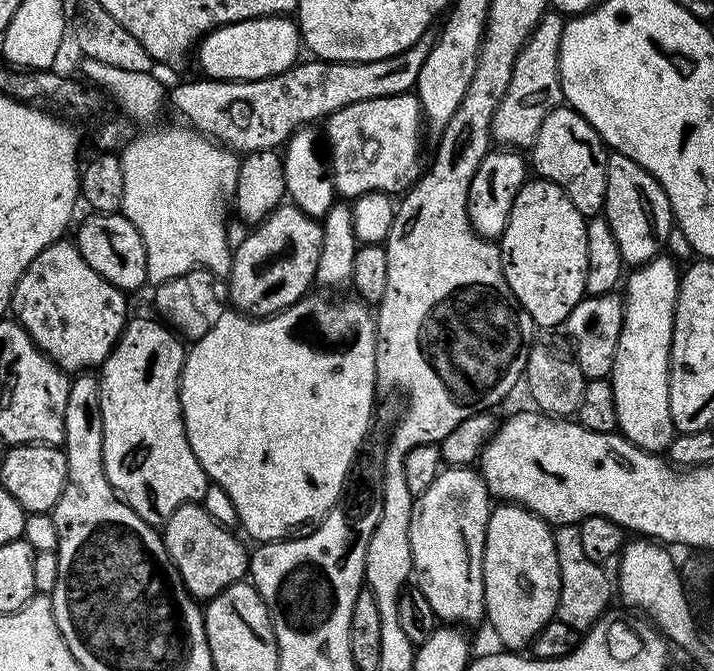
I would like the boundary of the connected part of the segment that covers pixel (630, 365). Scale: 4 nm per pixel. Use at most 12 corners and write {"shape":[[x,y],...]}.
{"shape":[[627,273],[610,377],[619,435],[663,453],[677,435],[668,363],[681,273]]}

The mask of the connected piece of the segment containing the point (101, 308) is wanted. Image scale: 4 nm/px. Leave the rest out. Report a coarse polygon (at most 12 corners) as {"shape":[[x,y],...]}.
{"shape":[[55,240],[11,315],[69,374],[99,369],[129,297]]}

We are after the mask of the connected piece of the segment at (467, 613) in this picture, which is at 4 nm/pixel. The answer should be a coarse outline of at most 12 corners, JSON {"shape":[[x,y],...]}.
{"shape":[[445,467],[412,501],[412,576],[437,621],[485,619],[490,493]]}

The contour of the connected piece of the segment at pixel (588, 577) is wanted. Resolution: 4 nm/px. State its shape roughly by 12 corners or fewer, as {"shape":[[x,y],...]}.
{"shape":[[579,525],[553,529],[555,617],[585,632],[607,611],[612,580],[586,558]]}

